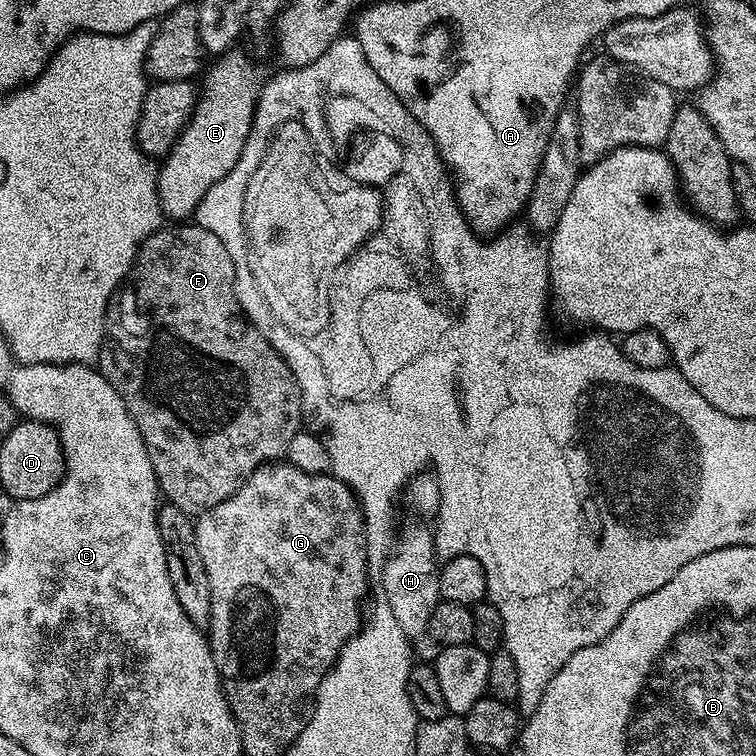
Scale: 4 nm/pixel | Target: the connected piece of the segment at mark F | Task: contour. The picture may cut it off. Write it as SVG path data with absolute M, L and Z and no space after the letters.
M176 222L168 227L172 228L161 226L145 238L140 251L136 253L136 263L133 264L131 272L108 302L98 370L106 378L106 382L110 382L114 390L118 390L130 418L134 418L142 434L142 442L150 454L150 462L154 466L156 475L156 486L162 493L163 499L195 518L200 513L218 506L218 502L233 496L248 481L248 476L260 468L260 465L279 461L287 453L290 438L294 438L294 434L302 430L302 417L306 412L306 404L296 381L297 373L284 361L283 356L276 353L271 342L254 328L250 320L244 316L243 310L239 308L238 298L235 296L234 263L230 260L221 239L195 222Z

